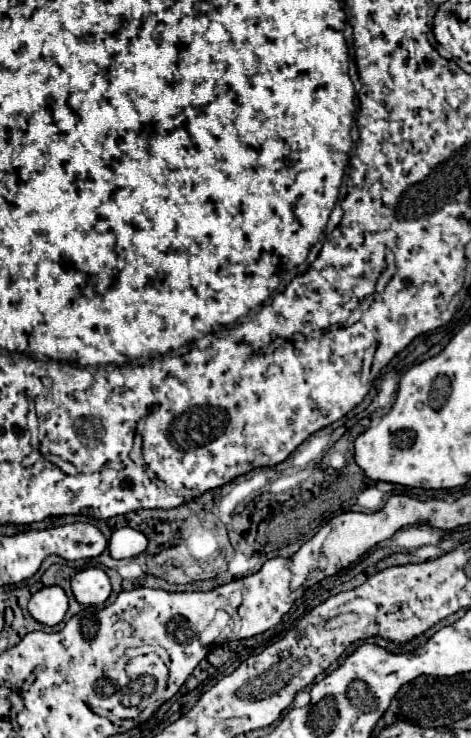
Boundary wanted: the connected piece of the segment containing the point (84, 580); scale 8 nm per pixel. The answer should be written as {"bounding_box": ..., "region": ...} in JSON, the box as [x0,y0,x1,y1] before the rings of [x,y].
{"bounding_box":[71,568,111,606],"region":[[[101,568],[79,570],[71,578],[71,588],[73,588],[73,594],[75,594],[77,602],[87,604],[87,606],[99,606],[111,594],[109,576]]]}

